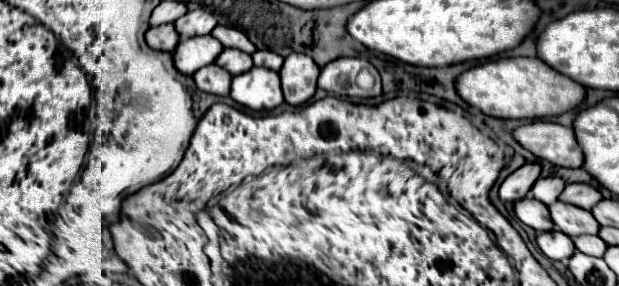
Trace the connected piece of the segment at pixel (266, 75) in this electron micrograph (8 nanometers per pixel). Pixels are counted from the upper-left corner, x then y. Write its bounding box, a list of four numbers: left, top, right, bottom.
[230,66,282,110]

